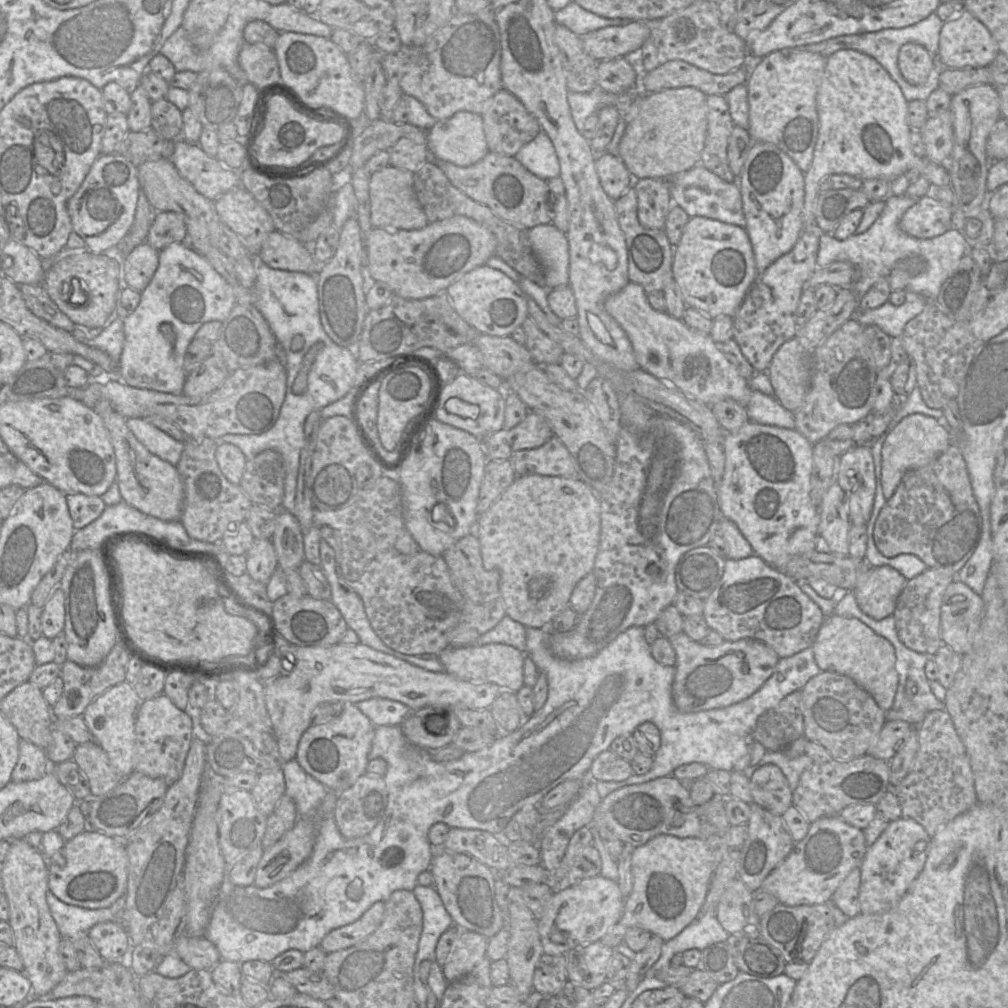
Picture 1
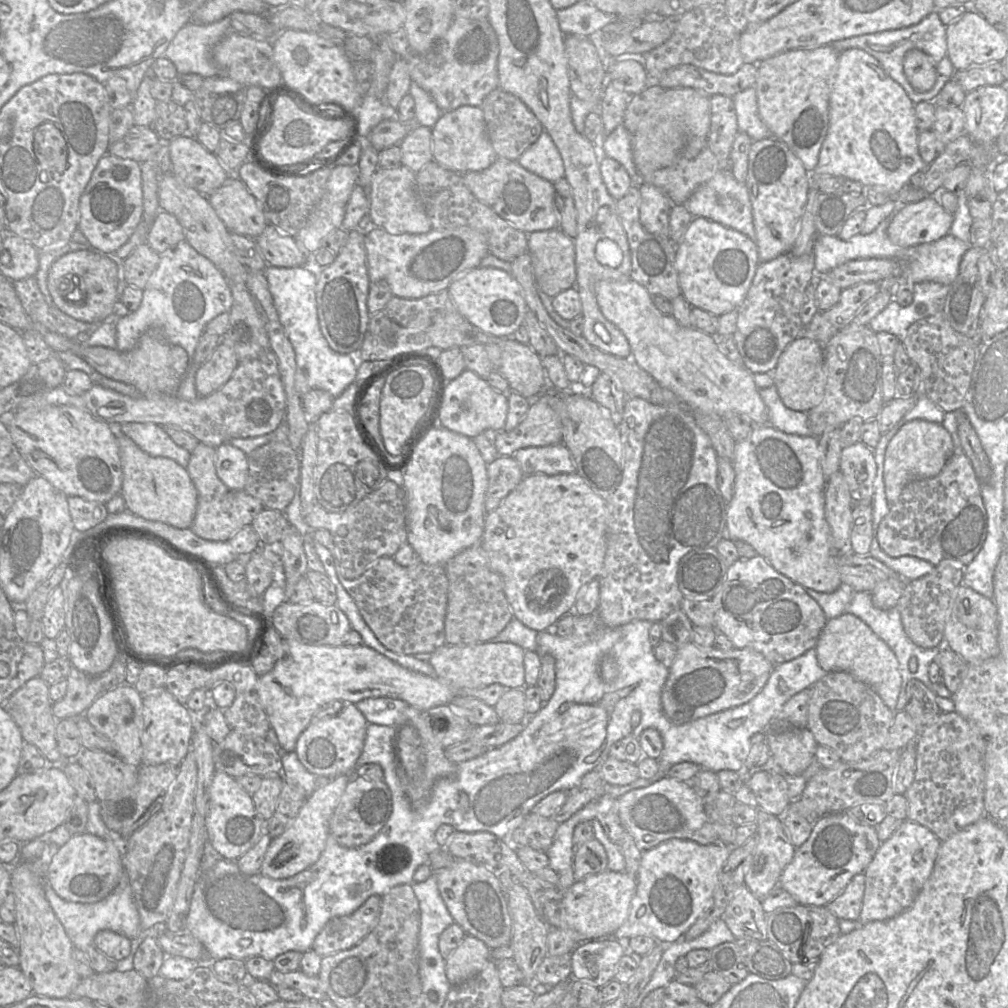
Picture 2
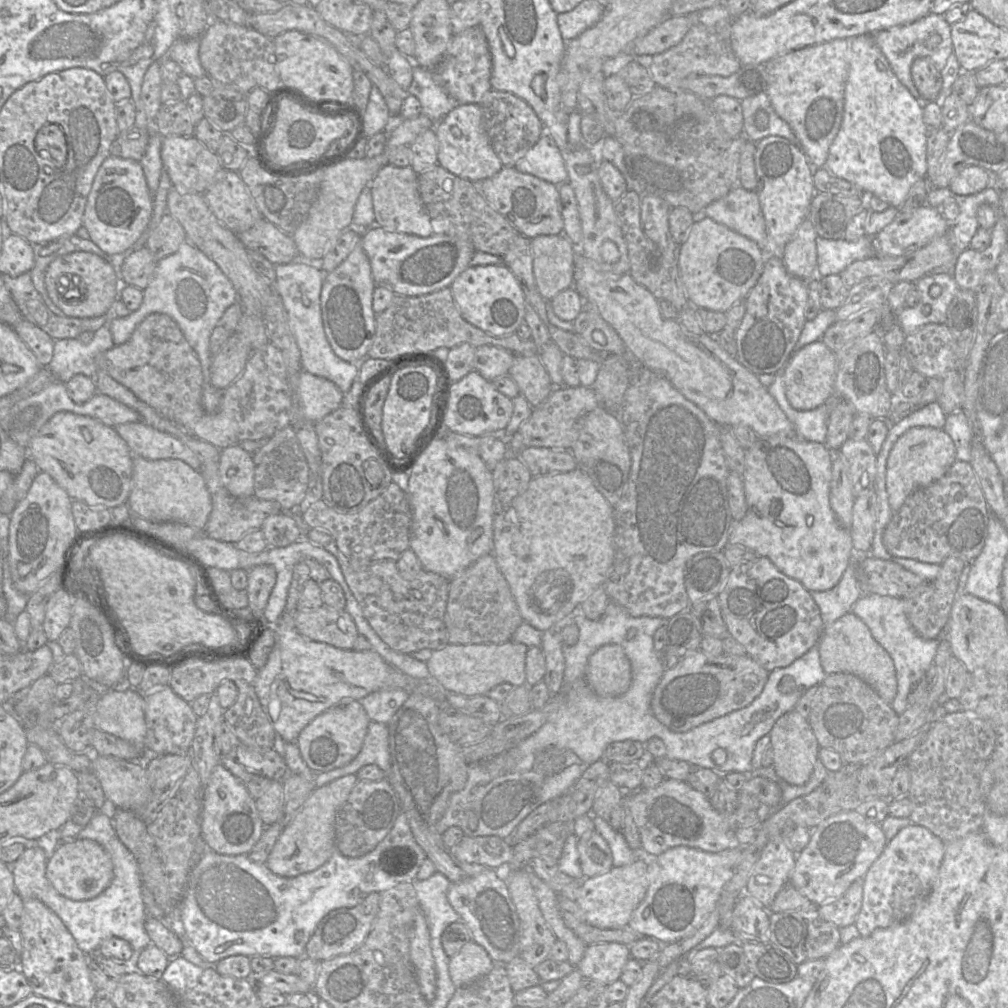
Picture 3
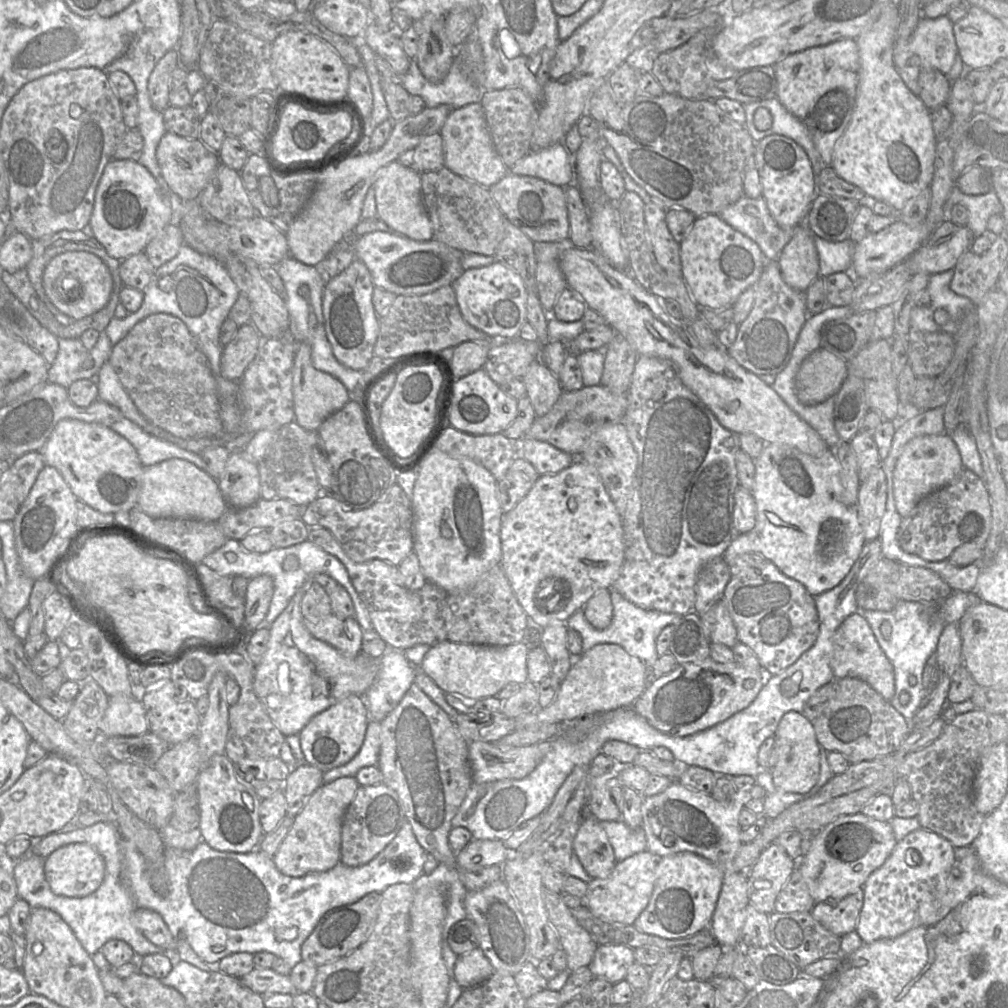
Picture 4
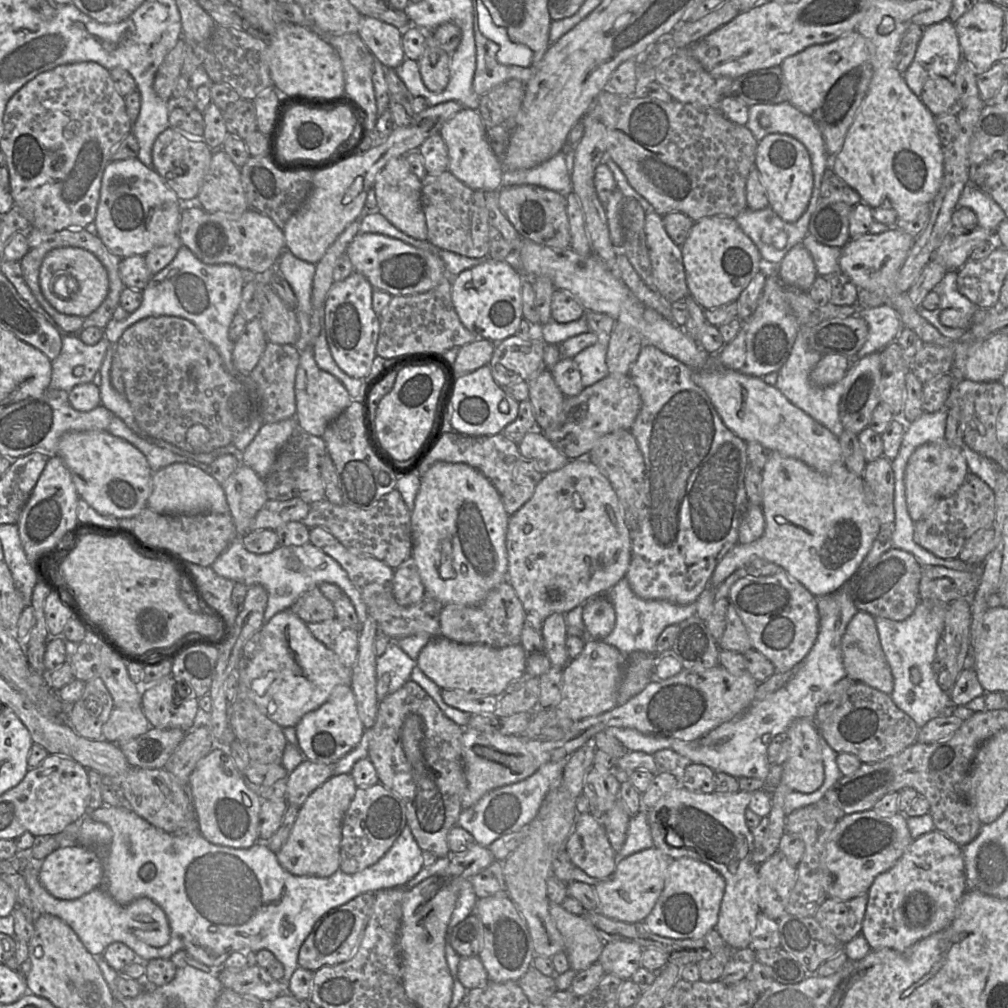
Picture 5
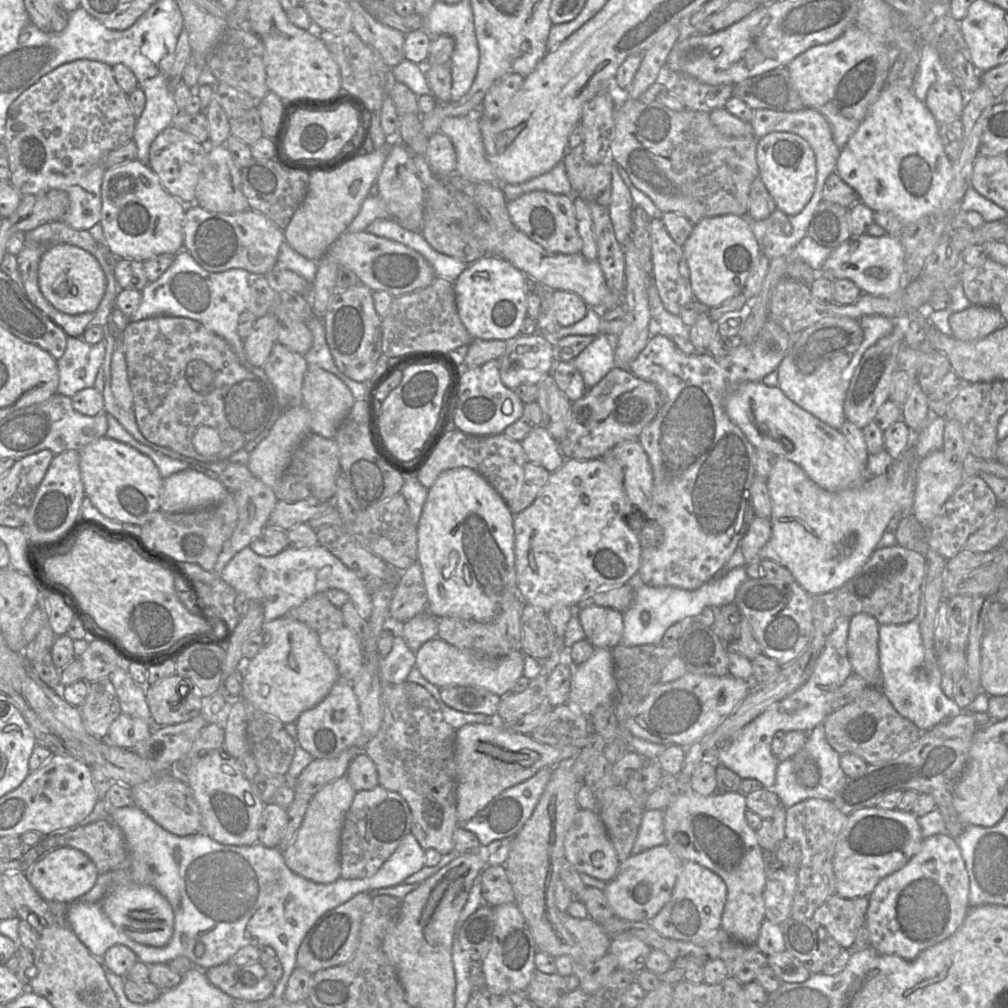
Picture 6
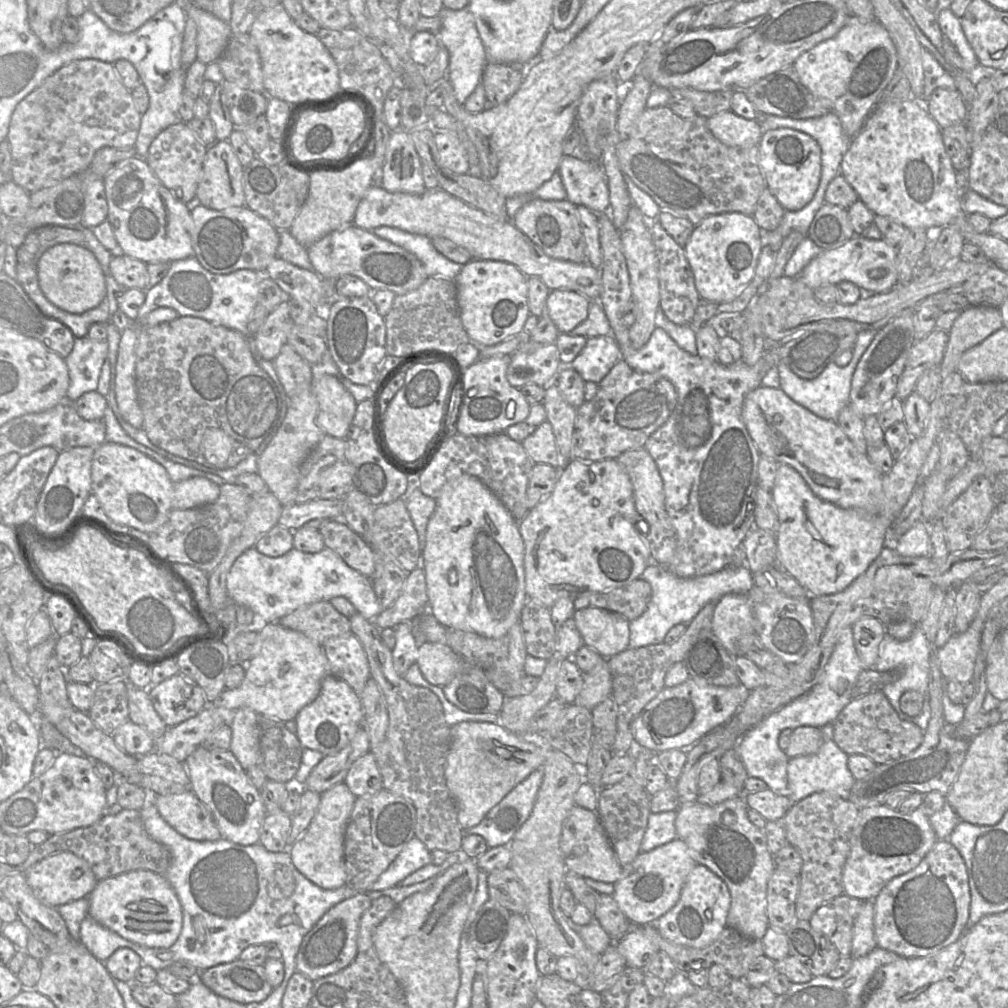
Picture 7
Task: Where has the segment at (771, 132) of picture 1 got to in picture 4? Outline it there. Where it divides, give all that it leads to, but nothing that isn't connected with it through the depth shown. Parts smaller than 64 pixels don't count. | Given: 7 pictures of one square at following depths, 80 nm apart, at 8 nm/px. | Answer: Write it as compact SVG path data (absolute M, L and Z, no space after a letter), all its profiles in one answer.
M849 38L790 54L773 65L776 98L805 126L825 165L831 164L834 145L850 122L859 66L857 43Z

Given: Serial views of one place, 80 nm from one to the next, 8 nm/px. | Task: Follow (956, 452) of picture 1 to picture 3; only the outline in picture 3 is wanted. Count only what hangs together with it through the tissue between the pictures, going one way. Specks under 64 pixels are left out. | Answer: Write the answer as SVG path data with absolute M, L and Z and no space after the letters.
M956 460L942 478L931 483L930 485L926 487L921 487L913 491L907 497L902 507L898 511L893 513L891 520L889 521L889 523L887 524L883 532L883 537L882 537L883 545L886 548L886 550L892 556L895 556L895 557L915 559L923 563L940 565L947 557L956 556L964 560L967 564L970 564L974 559L978 557L978 555L981 553L982 549L984 548L986 538L988 535L988 525L989 525L990 515L992 514L993 513L991 512L986 502L984 493L980 487L977 476L971 464L969 462Z

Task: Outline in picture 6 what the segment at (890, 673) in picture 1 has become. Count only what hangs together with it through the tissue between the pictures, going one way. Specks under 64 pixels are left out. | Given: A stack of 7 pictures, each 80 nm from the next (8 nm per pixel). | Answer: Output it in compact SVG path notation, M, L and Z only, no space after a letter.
M868 614L851 617L847 651L854 674L861 676L873 688L881 689L879 666L879 623Z

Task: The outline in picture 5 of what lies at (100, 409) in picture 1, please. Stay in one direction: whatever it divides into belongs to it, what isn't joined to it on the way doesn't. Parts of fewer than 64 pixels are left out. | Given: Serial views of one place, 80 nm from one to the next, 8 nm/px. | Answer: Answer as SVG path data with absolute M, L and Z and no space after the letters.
M173 463L153 472L147 507L159 514L229 513L222 485L210 474L185 463Z

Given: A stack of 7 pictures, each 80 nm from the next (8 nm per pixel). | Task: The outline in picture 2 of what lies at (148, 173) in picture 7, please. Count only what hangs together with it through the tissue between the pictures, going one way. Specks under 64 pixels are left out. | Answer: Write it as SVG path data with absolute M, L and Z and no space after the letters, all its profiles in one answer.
M110 153L98 161L79 203L78 229L88 242L104 253L114 253L124 245L143 218L141 166L134 160Z

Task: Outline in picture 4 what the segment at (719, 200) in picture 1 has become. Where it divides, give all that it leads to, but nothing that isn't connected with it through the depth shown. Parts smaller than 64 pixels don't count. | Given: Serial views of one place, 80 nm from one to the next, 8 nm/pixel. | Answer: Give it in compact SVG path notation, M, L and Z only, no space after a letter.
M743 195L723 209L718 216L754 241L767 261L777 260L793 235L793 229L782 229L777 225L762 196L751 199Z

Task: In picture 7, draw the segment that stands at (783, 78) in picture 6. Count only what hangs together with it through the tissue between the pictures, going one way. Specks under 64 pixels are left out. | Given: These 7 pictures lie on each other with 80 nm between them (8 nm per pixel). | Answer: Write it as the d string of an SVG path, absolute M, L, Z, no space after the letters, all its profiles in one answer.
M788 66L767 75L744 90L748 100L754 105L758 115L774 115L794 119L821 117L832 112L832 102L814 96L800 81L794 67Z

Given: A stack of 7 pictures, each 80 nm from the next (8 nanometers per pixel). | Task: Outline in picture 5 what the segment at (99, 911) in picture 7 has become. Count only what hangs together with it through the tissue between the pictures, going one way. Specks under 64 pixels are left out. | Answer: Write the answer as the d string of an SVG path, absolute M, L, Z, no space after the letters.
M140 897L123 906L126 925L141 941L153 947L165 946L171 938L171 929L163 909L153 900Z

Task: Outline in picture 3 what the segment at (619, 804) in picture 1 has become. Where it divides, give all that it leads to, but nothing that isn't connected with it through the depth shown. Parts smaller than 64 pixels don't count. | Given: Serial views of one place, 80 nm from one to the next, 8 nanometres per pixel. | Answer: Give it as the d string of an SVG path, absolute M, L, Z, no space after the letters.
M666 778L655 788L633 791L626 795L626 806L639 830L643 852L648 856L658 856L677 846L717 853L737 842L735 812L719 813L712 807L707 796L685 781Z

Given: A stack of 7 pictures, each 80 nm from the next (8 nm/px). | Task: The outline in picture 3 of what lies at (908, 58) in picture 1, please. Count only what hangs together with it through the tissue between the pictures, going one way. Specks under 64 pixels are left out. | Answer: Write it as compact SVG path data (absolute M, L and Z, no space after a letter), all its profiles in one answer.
M916 58L911 65L911 77L924 102L938 98L942 77L929 58Z

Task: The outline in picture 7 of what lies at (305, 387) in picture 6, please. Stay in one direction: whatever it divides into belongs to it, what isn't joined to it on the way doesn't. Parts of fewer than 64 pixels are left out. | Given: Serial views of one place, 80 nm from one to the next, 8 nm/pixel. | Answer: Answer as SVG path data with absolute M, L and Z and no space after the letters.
M328 374L314 376L310 389L319 404L318 426L326 435L345 439L357 407L353 395L335 376Z

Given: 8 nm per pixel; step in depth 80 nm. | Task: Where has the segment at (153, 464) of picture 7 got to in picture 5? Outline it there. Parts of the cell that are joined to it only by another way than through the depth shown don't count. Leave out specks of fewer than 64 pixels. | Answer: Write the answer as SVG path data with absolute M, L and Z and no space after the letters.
M107 430L70 431L59 439L56 448L71 473L79 497L105 517L134 518L145 507L152 491L152 475L146 457L126 440L113 436Z

